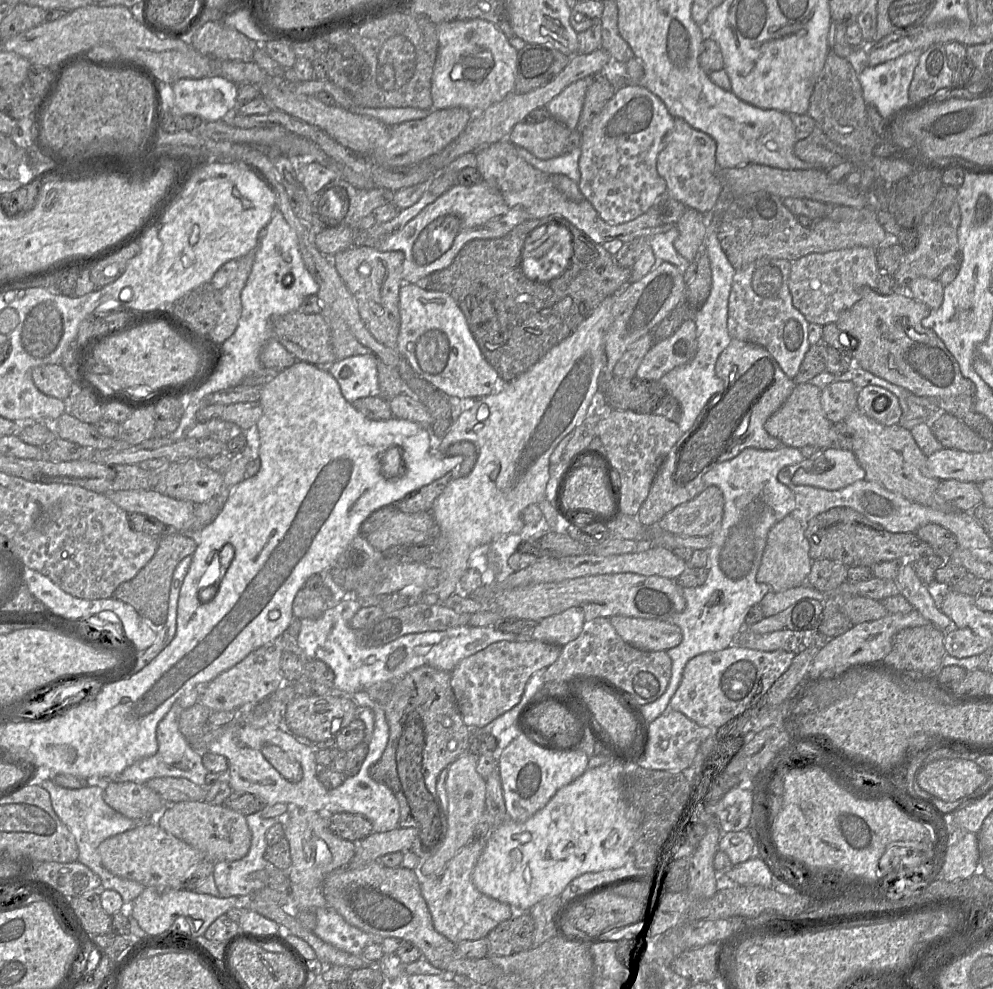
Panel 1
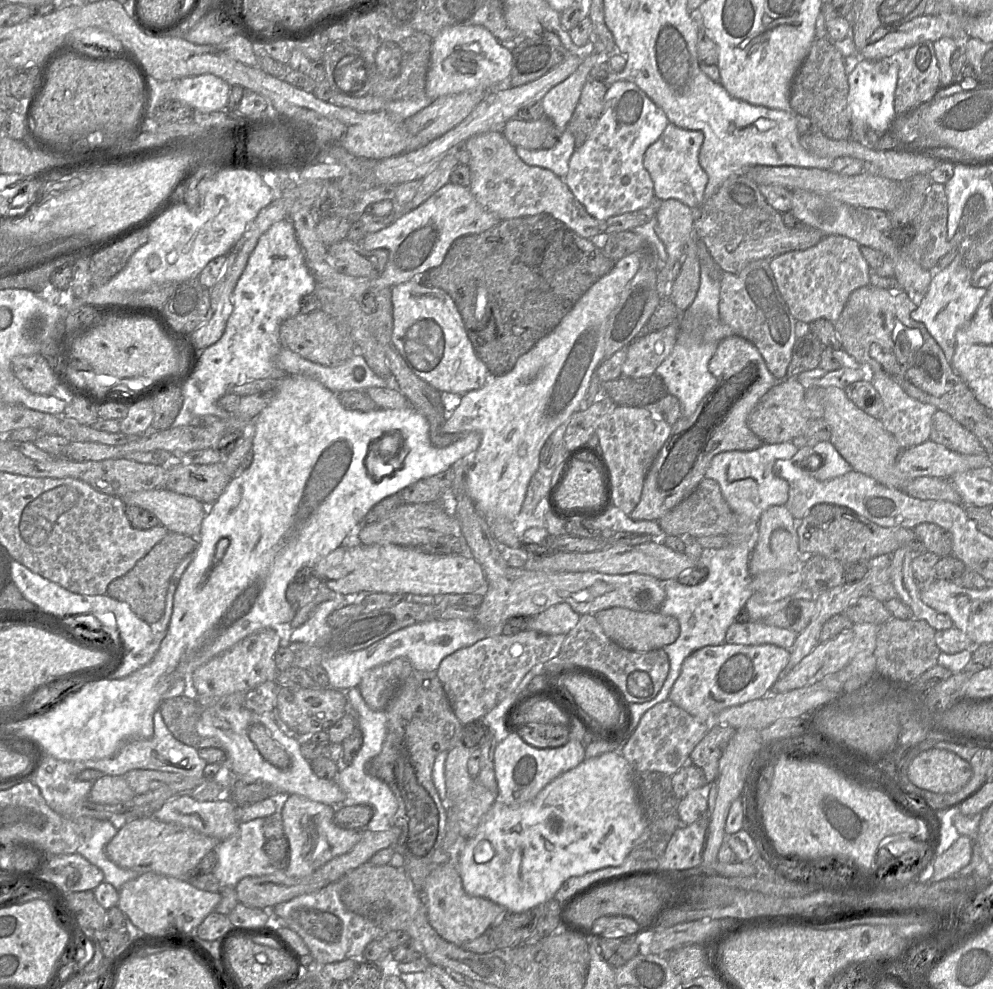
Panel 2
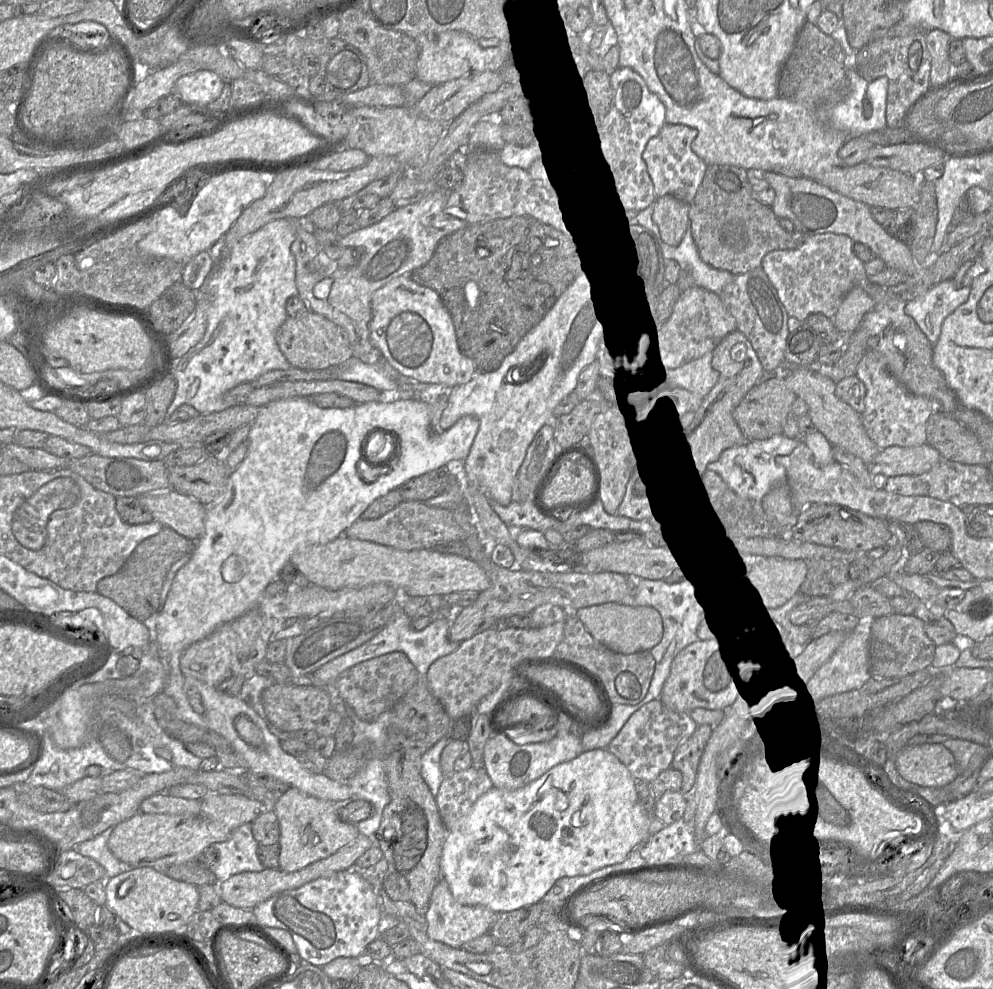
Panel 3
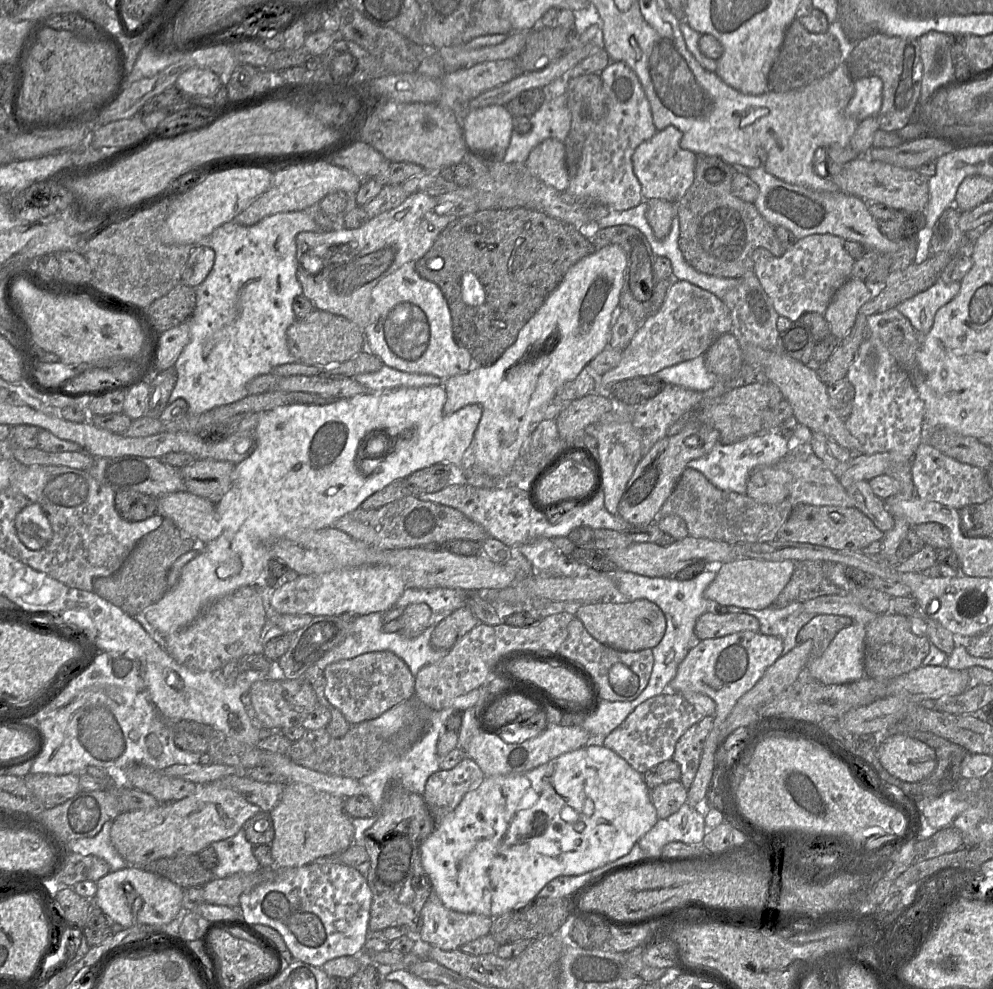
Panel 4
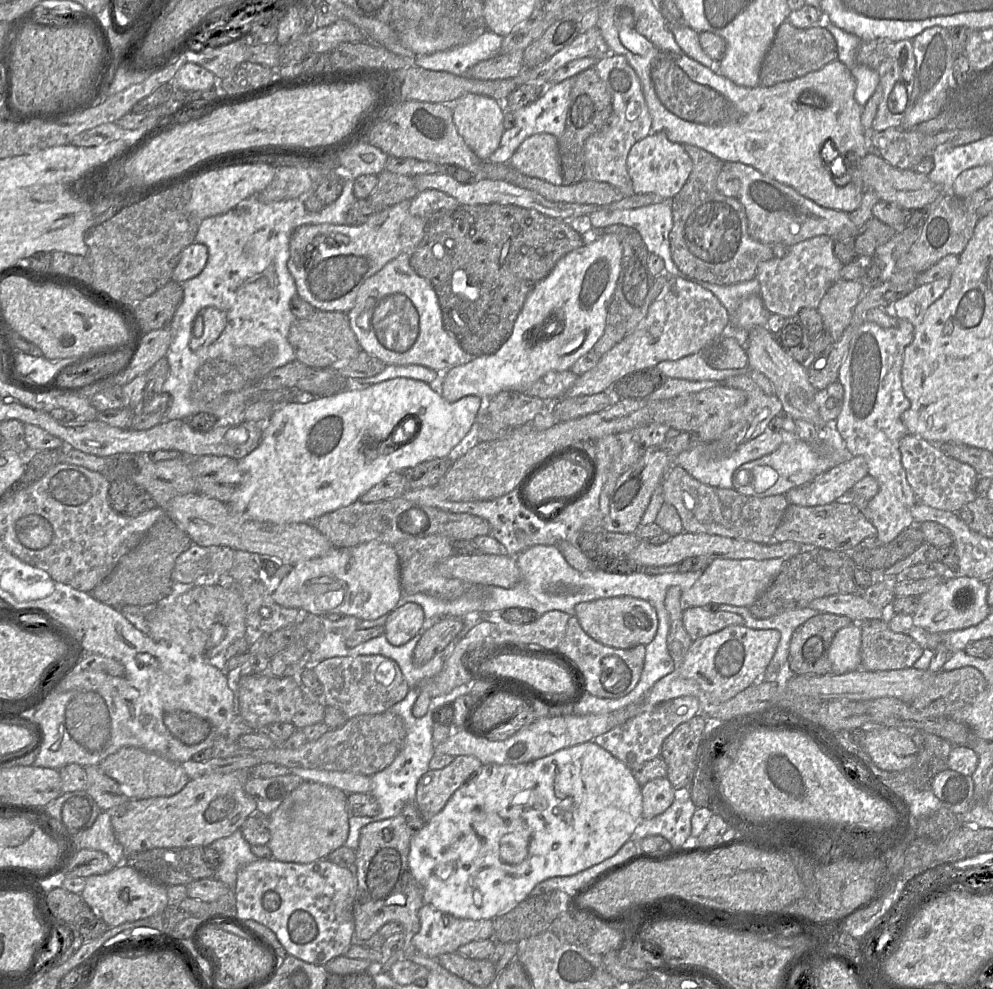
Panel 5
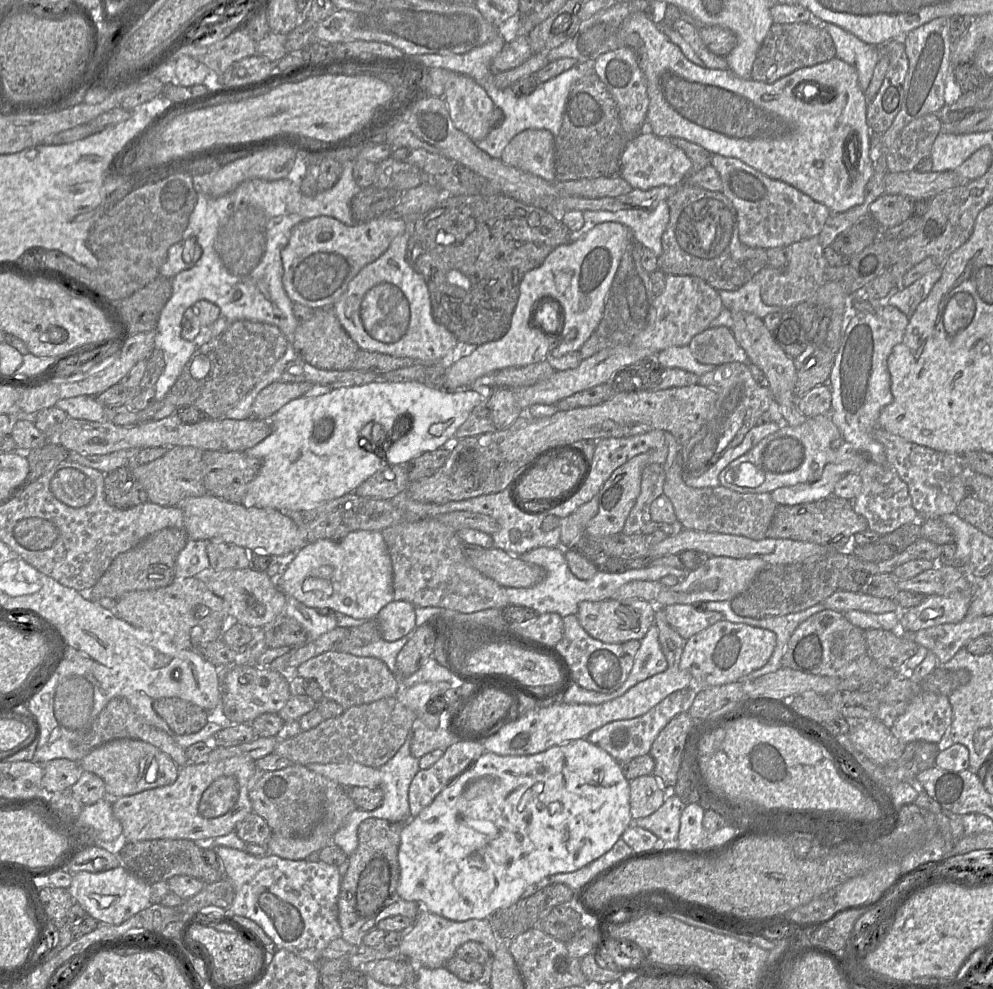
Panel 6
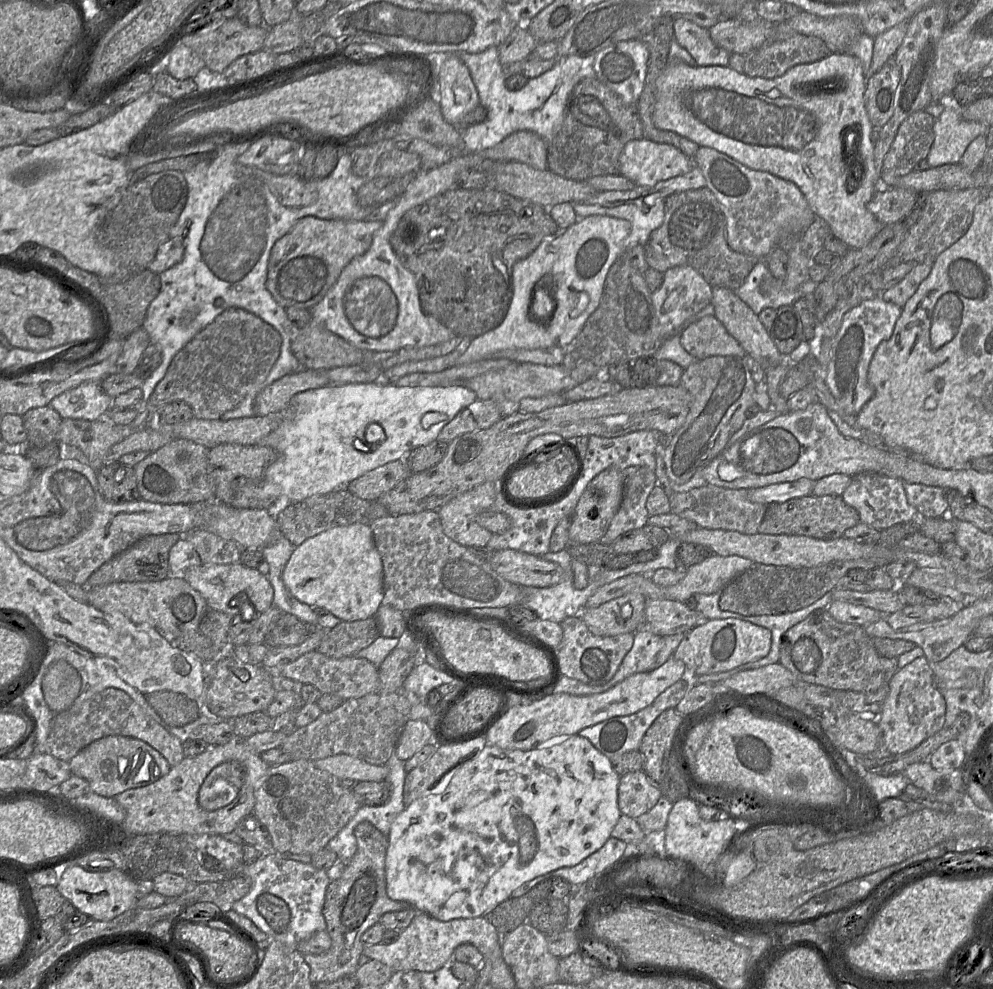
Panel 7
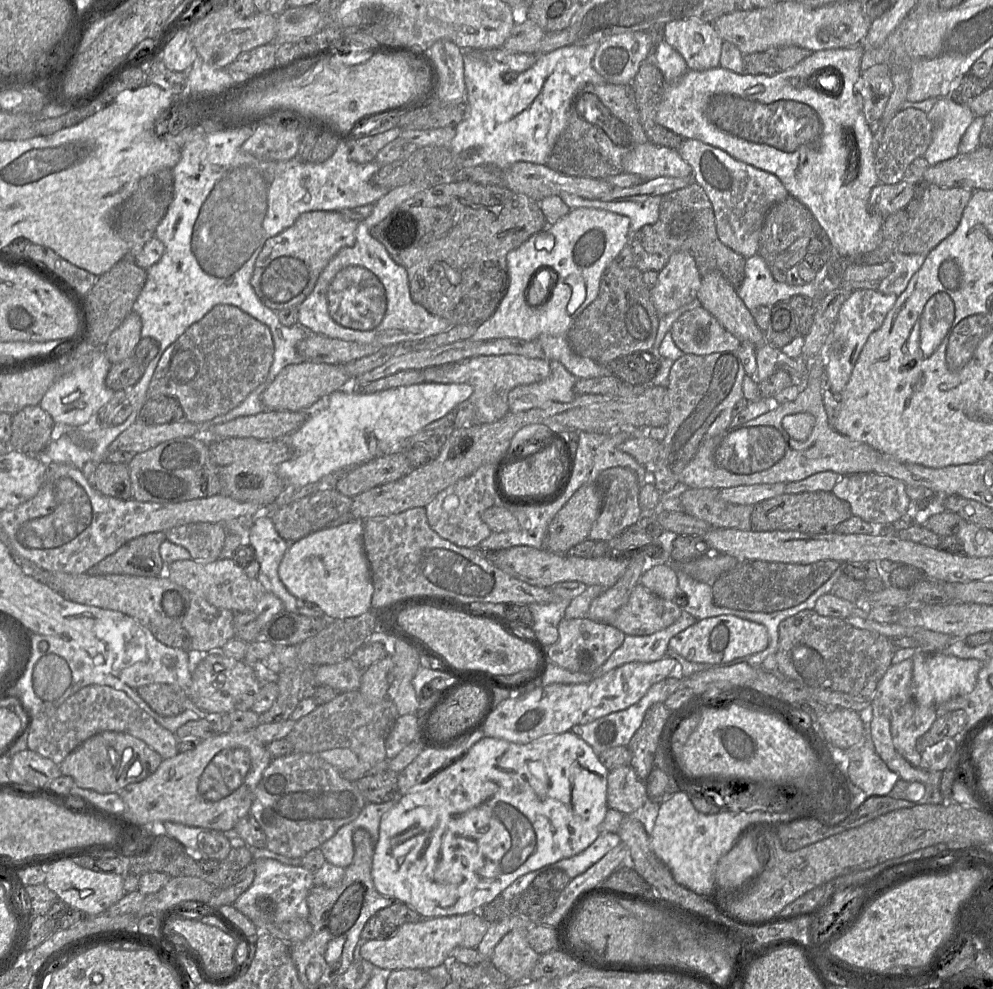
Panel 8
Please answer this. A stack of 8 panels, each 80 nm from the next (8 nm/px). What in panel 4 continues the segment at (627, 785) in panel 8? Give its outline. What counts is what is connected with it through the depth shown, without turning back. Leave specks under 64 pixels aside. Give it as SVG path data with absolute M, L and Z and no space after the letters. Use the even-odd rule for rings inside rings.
M680 781L660 784L650 790L658 819L667 818L687 802L688 791Z

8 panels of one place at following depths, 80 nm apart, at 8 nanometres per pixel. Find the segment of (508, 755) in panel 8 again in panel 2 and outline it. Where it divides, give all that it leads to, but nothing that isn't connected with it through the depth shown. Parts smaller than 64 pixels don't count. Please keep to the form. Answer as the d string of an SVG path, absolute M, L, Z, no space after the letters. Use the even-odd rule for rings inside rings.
M609 751L596 757L585 758L578 766L564 772L548 783L533 800L523 805L509 806L496 800L483 817L475 835L464 841L458 856L458 871L463 888L468 895L489 899L502 906L507 912L523 912L535 909L537 906L553 899L562 883L570 877L580 876L609 866L620 866L635 847L637 839L643 834L646 826L647 817L634 786L634 770L619 751Z

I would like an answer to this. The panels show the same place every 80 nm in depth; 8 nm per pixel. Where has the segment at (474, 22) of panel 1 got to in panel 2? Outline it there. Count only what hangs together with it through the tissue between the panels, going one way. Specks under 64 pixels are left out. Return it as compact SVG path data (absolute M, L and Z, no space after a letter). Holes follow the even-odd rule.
M454 25L447 26L440 30L436 36L433 37L432 46L431 46L431 56L429 62L429 68L426 75L426 85L425 93L426 96L431 99L431 101L436 100L437 98L445 95L458 94L479 86L482 87L496 87L499 84L505 84L510 77L512 70L512 51L505 48L501 45L500 41L485 27L480 25Z

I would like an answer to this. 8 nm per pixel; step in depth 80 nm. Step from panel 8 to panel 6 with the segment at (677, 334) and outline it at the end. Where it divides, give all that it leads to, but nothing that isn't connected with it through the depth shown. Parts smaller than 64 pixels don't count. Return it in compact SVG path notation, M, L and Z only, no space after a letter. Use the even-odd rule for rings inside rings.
M723 325L710 326L694 336L688 345L693 356L703 364L719 366L731 362L749 364L749 357L733 333Z

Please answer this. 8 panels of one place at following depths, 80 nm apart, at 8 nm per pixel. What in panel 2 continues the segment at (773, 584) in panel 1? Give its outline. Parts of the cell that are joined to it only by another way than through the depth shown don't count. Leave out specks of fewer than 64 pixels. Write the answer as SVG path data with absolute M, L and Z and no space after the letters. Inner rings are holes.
M785 505L772 506L761 514L758 522L756 543L749 561L751 576L765 571L794 572L801 570L804 555L799 548L797 527L798 521Z

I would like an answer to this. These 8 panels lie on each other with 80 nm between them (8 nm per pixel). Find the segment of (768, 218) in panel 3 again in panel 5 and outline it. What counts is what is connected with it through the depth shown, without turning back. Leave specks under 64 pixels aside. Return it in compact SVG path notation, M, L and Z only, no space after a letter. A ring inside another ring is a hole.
M683 144L683 147L693 161L693 169L682 189L671 199L673 227L669 242L673 262L683 274L694 281L732 285L752 280L760 262L775 258L772 246L757 241L749 234L748 220L741 202L718 191L716 180L725 162L697 146Z

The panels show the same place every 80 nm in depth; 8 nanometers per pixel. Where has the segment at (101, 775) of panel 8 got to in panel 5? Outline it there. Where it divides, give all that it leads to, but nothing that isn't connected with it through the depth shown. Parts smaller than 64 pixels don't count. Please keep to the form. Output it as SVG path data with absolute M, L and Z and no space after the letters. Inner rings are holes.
M123 747L106 757L99 767L119 784L130 799L145 799L171 796L179 792L190 780L180 764L140 748Z

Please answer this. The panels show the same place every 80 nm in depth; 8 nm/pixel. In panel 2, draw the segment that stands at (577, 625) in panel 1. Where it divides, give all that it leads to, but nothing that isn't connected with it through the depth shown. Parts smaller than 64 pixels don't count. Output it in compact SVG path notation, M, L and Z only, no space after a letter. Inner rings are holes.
M559 603L550 606L548 609L544 610L543 612L533 615L533 616L522 616L522 617L529 617L529 629L534 630L543 634L568 634L578 623L580 615L572 607L567 603Z

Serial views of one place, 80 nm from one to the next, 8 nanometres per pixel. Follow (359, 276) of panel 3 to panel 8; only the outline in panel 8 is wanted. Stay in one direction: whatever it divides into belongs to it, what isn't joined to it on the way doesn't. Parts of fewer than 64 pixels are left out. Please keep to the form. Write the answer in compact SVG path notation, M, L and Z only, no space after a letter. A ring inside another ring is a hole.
M312 211L301 214L286 230L269 238L255 262L251 286L268 308L298 307L313 291L330 260L343 248L356 241L358 223L337 211Z

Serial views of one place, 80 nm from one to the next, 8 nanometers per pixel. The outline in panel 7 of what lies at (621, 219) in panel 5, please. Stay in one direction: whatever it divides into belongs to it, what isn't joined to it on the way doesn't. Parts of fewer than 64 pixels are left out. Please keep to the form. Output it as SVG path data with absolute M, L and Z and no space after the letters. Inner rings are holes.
M663 199L652 201L651 206L623 204L615 207L591 205L586 203L571 203L579 218L603 215L628 220L631 223L632 245L645 245L651 233L660 227L665 217Z

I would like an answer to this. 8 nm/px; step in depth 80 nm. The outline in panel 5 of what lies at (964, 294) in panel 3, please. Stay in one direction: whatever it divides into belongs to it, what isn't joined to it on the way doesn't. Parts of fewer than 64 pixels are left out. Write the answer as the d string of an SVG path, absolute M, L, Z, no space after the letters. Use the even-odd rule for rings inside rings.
M944 277L933 282L917 286L905 297L895 301L889 308L898 319L906 319L918 326L931 304L939 299L950 284L950 278Z

